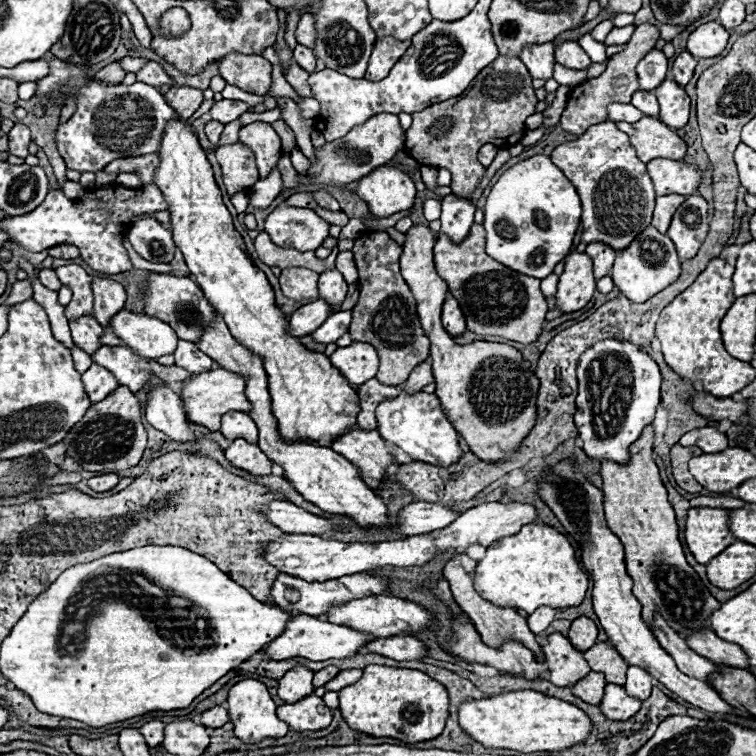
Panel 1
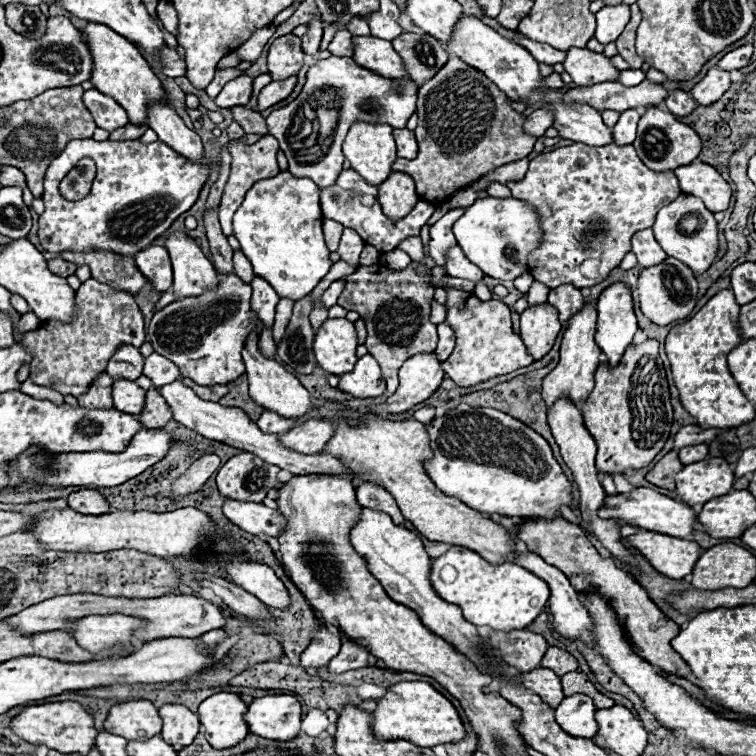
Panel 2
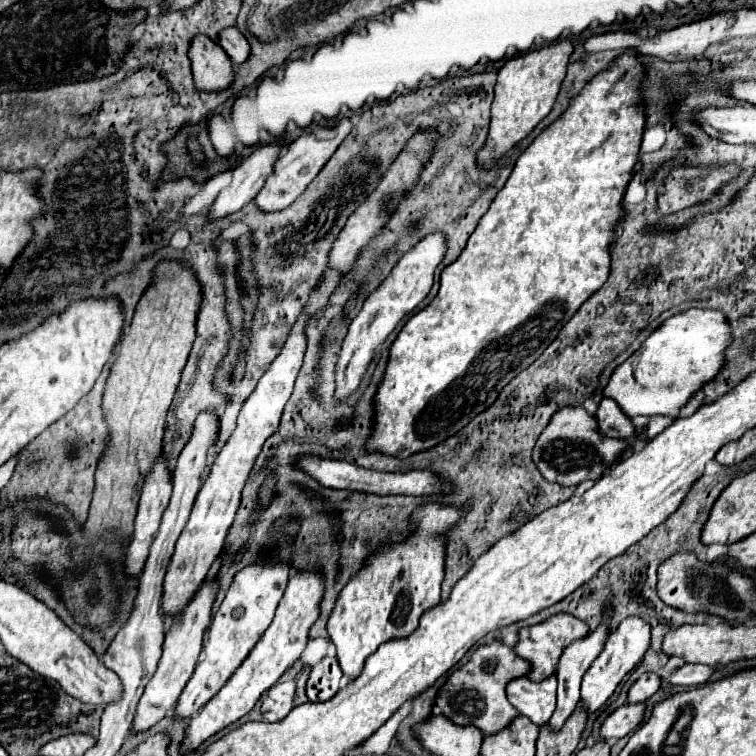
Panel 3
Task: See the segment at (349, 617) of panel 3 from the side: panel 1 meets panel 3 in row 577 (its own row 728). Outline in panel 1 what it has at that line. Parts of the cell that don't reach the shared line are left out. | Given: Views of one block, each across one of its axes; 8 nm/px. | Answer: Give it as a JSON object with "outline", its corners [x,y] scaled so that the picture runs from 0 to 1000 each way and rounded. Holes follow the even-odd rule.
{"outline":[[[484,881],[479,897],[471,905],[463,905],[447,915],[450,921],[450,939],[455,952],[460,955],[463,963],[484,968],[489,974],[513,974],[513,976],[526,976],[532,981],[561,981],[571,979],[585,971],[590,952],[595,947],[595,923],[587,907],[582,902],[571,899],[566,892],[548,886],[542,889],[540,884],[516,884],[516,881]]]}

